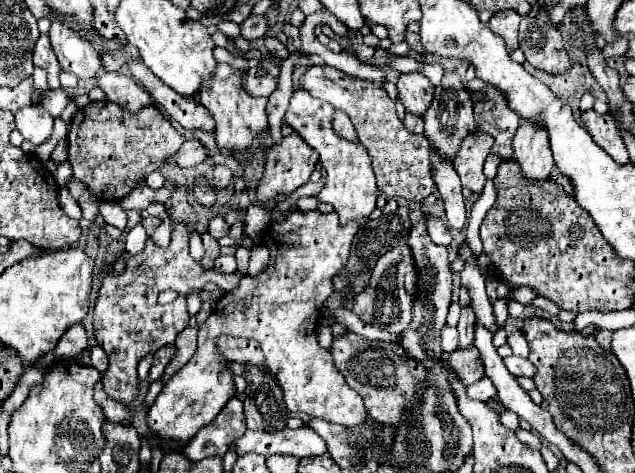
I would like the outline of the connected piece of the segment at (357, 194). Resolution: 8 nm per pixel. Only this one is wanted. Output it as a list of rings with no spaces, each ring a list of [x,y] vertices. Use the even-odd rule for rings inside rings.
[[[294,90],[290,106],[284,114],[284,122],[292,126],[302,136],[302,140],[320,154],[318,162],[326,170],[326,186],[318,194],[318,202],[332,204],[334,212],[340,216],[342,226],[354,220],[358,222],[360,228],[364,228],[372,210],[376,208],[376,198],[378,198],[374,170],[364,146],[360,146],[358,142],[346,142],[344,138],[338,138],[334,134],[330,126],[332,112],[334,110],[328,102],[312,98],[310,94],[306,94],[306,90]]]

